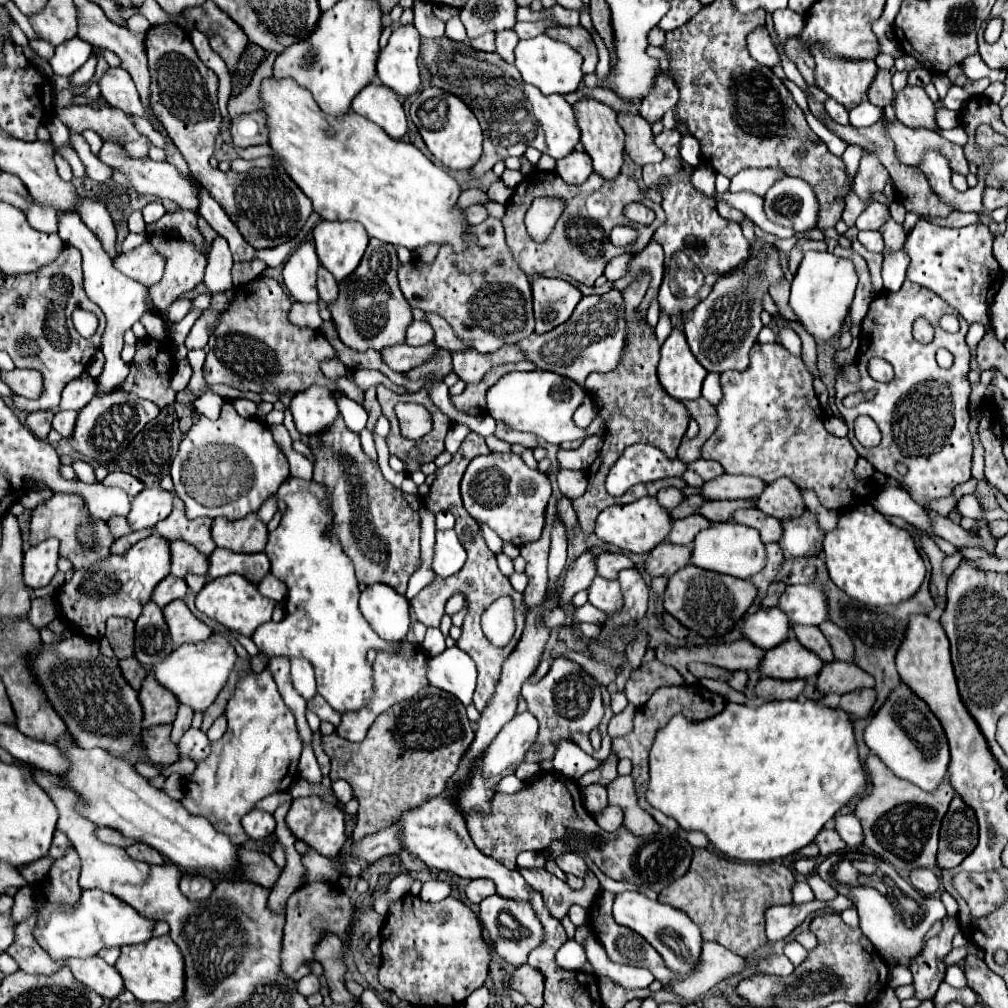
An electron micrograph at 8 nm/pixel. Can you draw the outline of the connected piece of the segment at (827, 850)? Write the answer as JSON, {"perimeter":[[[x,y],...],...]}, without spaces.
{"perimeter":[[[822,829],[814,843],[818,843],[820,855],[824,855],[824,857],[828,857],[828,855],[832,855],[832,853],[838,853],[838,851],[844,851],[844,849],[846,849],[846,843],[840,839],[840,835],[838,835],[836,829]]]}

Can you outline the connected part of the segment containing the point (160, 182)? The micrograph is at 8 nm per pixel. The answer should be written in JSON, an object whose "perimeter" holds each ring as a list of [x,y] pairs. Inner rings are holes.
{"perimeter":[[[112,139],[104,141],[100,153],[98,153],[98,159],[110,167],[116,167],[120,169],[122,173],[128,175],[128,179],[132,181],[132,187],[128,189],[130,195],[154,195],[158,199],[172,199],[176,201],[182,209],[190,209],[190,211],[198,211],[200,207],[200,185],[192,181],[190,175],[180,175],[180,171],[176,171],[176,167],[172,167],[172,163],[156,163],[152,159],[146,159],[146,161],[132,161],[126,151],[122,149],[122,145]]]}

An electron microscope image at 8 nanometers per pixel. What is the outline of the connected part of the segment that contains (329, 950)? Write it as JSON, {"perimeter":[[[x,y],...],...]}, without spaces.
{"perimeter":[[[328,935],[320,941],[316,947],[316,959],[320,959],[324,967],[324,977],[330,987],[330,997],[336,1005],[348,1005],[348,1003],[358,1003],[358,997],[350,995],[348,989],[344,987],[344,961],[342,961],[342,943],[336,935]]]}

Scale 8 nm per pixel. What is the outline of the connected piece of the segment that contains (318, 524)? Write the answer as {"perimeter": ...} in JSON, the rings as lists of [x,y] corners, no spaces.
{"perimeter":[[[288,477],[280,489],[278,497],[286,503],[286,513],[280,521],[280,525],[268,535],[266,543],[266,555],[272,565],[272,575],[278,577],[288,585],[288,599],[286,599],[286,617],[280,623],[268,621],[260,625],[252,641],[256,647],[268,655],[268,657],[302,657],[312,663],[316,671],[316,683],[318,683],[318,693],[336,709],[338,713],[346,711],[356,711],[364,707],[372,695],[374,695],[374,681],[372,681],[372,665],[366,659],[368,649],[388,649],[396,651],[400,643],[386,643],[380,639],[372,627],[366,623],[358,609],[358,581],[354,577],[354,567],[352,561],[344,555],[340,541],[330,533],[332,527],[332,505],[328,503],[328,493],[326,487],[320,487],[314,479],[304,481],[298,477]]]}

